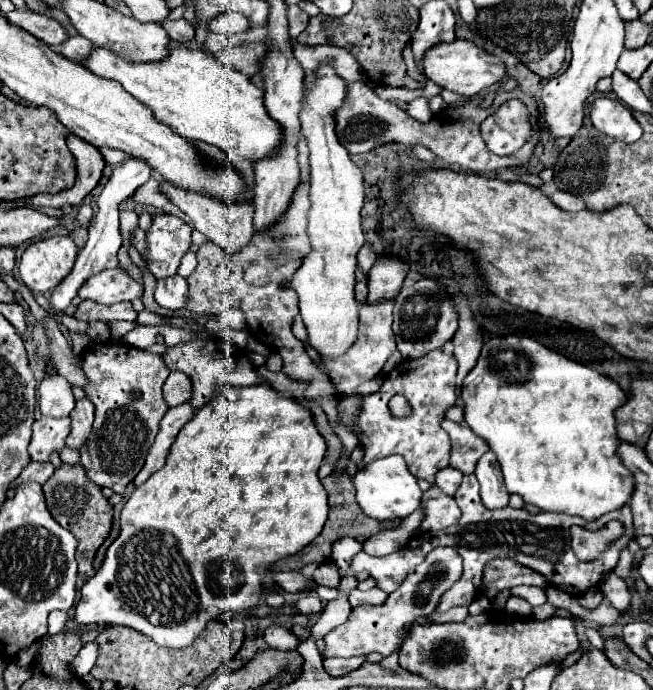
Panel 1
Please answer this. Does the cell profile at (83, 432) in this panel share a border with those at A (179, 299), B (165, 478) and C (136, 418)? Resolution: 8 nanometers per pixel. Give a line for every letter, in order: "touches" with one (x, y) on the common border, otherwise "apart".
A: apart
B: apart
C: touches (93, 421)

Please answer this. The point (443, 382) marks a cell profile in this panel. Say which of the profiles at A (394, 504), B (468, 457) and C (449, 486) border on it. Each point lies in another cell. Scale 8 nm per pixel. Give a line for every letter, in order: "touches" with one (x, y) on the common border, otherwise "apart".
A: touches (402, 457)
B: touches (448, 437)
C: touches (438, 471)

